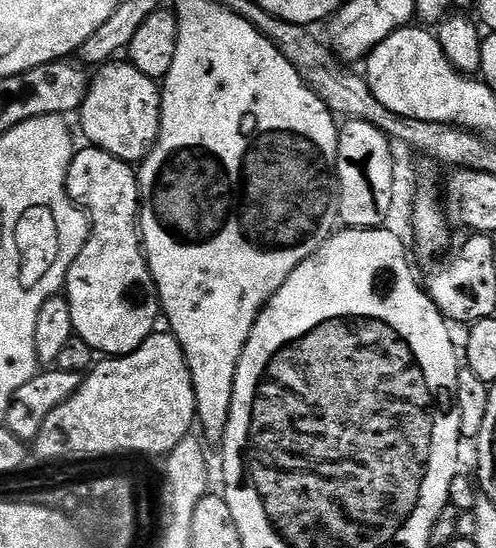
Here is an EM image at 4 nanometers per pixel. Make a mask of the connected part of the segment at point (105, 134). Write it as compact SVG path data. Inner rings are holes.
M113 61L103 64L91 76L88 92L84 94L78 112L80 127L89 144L108 151L114 157L136 165L152 150L160 135L160 92L157 80L146 77L146 73L138 73L138 69L127 61Z

